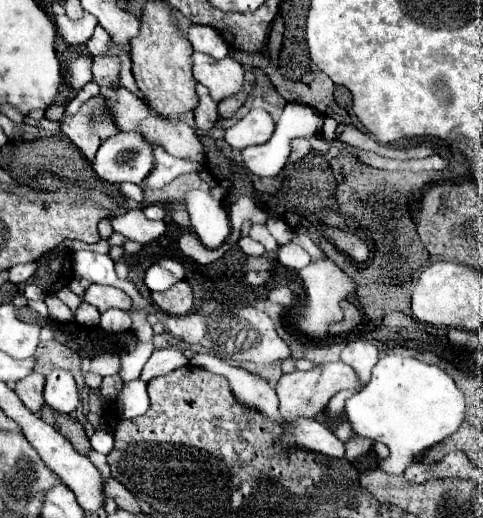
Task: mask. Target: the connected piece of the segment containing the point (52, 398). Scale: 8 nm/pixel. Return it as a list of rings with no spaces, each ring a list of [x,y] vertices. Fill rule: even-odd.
[[[54,370],[46,378],[44,386],[44,400],[50,408],[56,412],[70,414],[78,406],[78,392],[76,392],[76,382],[68,370]]]

